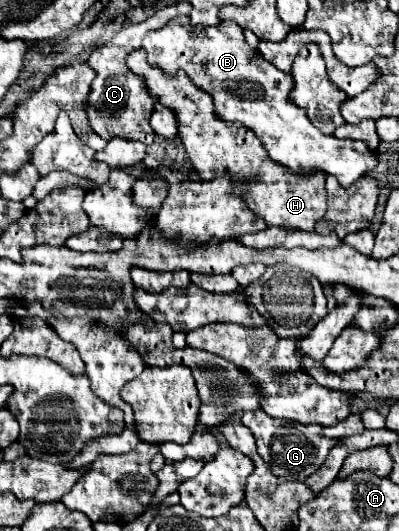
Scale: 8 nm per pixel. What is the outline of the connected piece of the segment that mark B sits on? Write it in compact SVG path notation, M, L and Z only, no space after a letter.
M187 16L175 18L164 28L146 34L142 48L148 52L148 62L160 66L166 74L184 70L196 86L212 94L216 112L222 120L242 122L254 130L272 160L294 172L300 172L300 168L322 168L326 174L336 176L344 186L376 168L378 152L370 150L366 142L338 140L336 136L326 136L312 126L304 108L290 102L290 92L294 88L292 74L280 72L276 66L266 62L260 52L250 48L244 40L244 30L236 22L222 22L218 26L187 26L186 19Z

